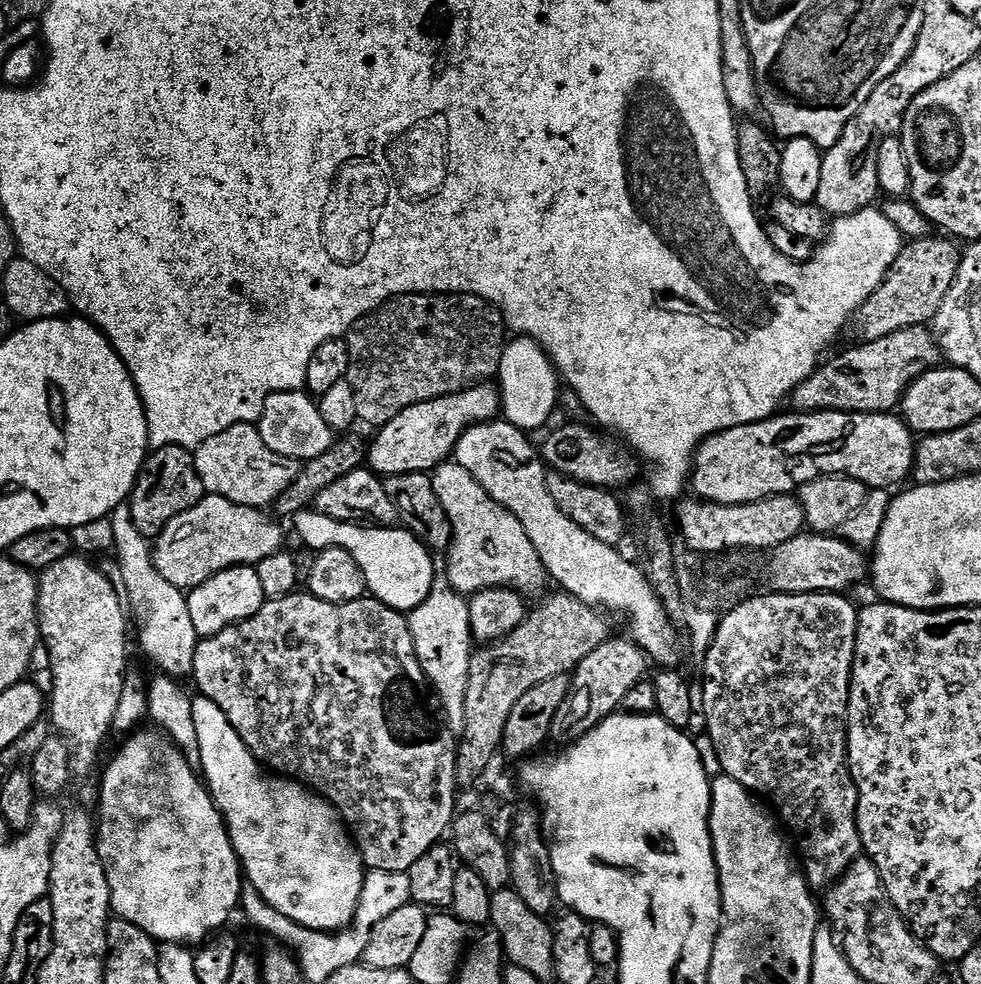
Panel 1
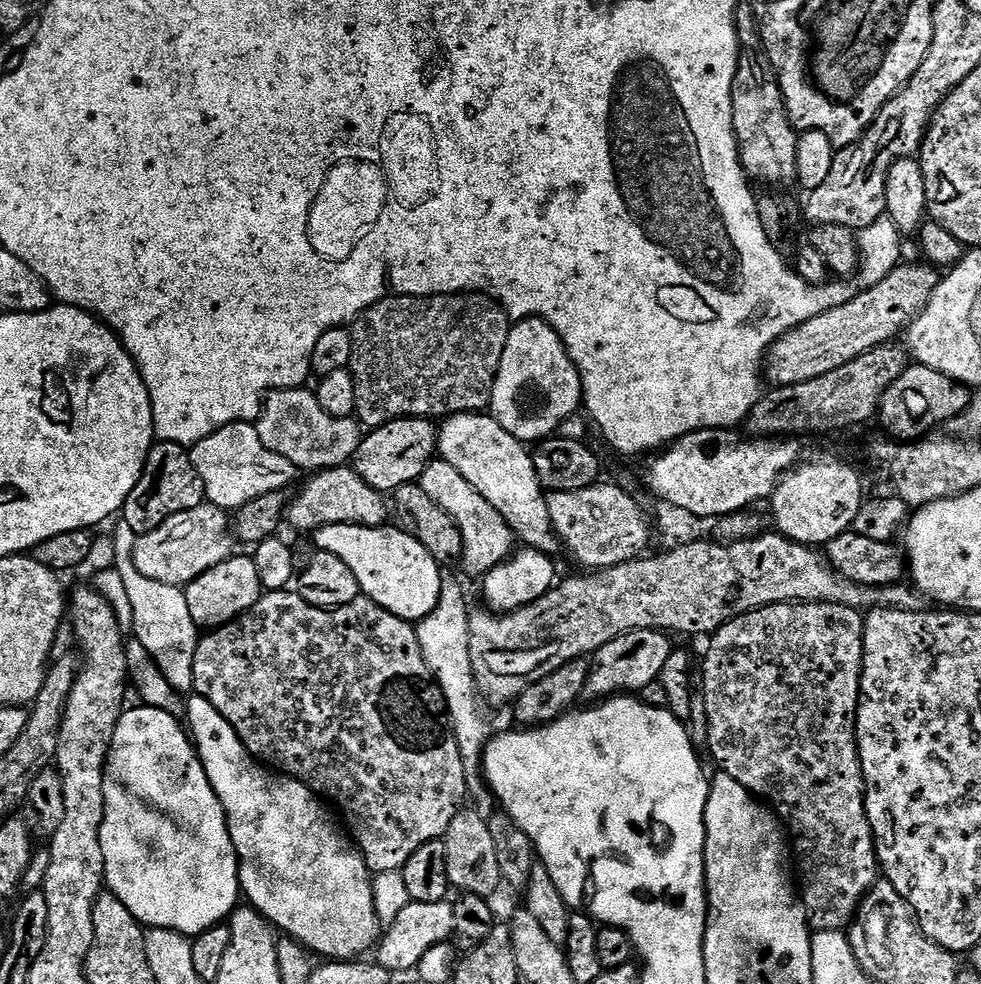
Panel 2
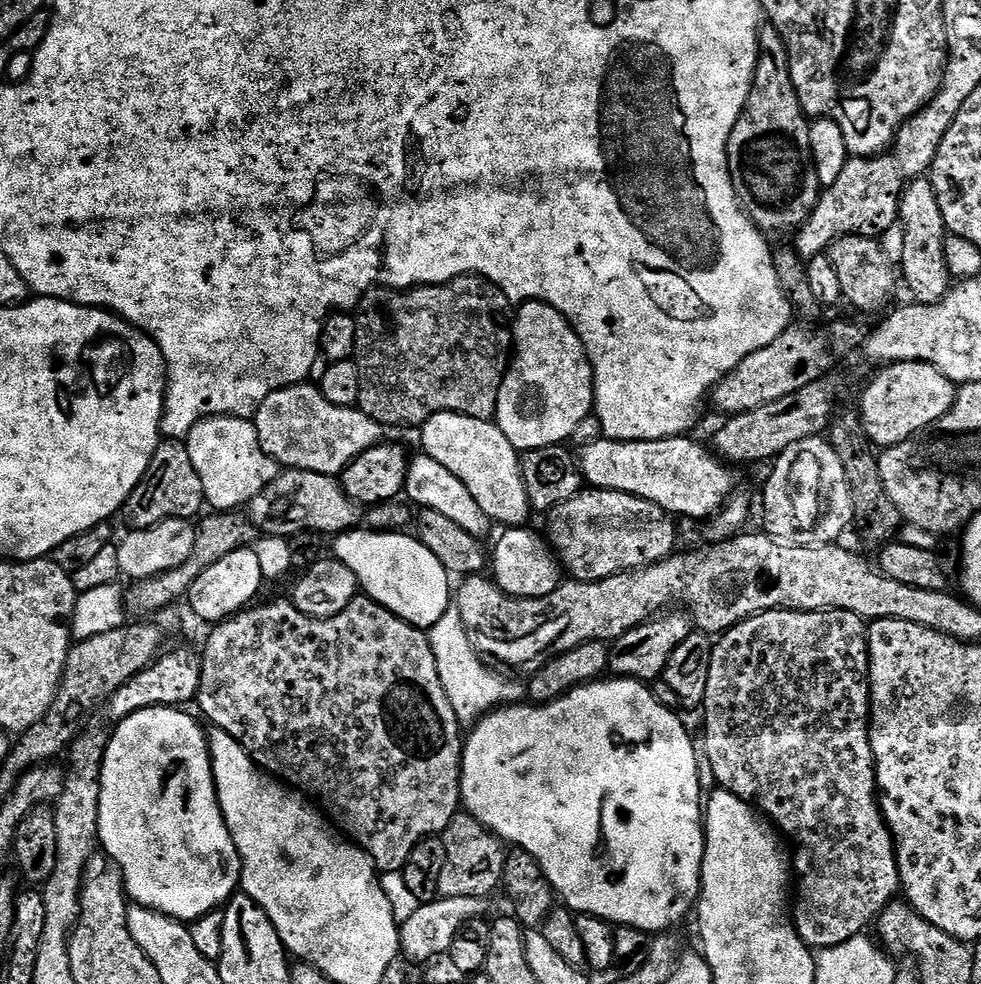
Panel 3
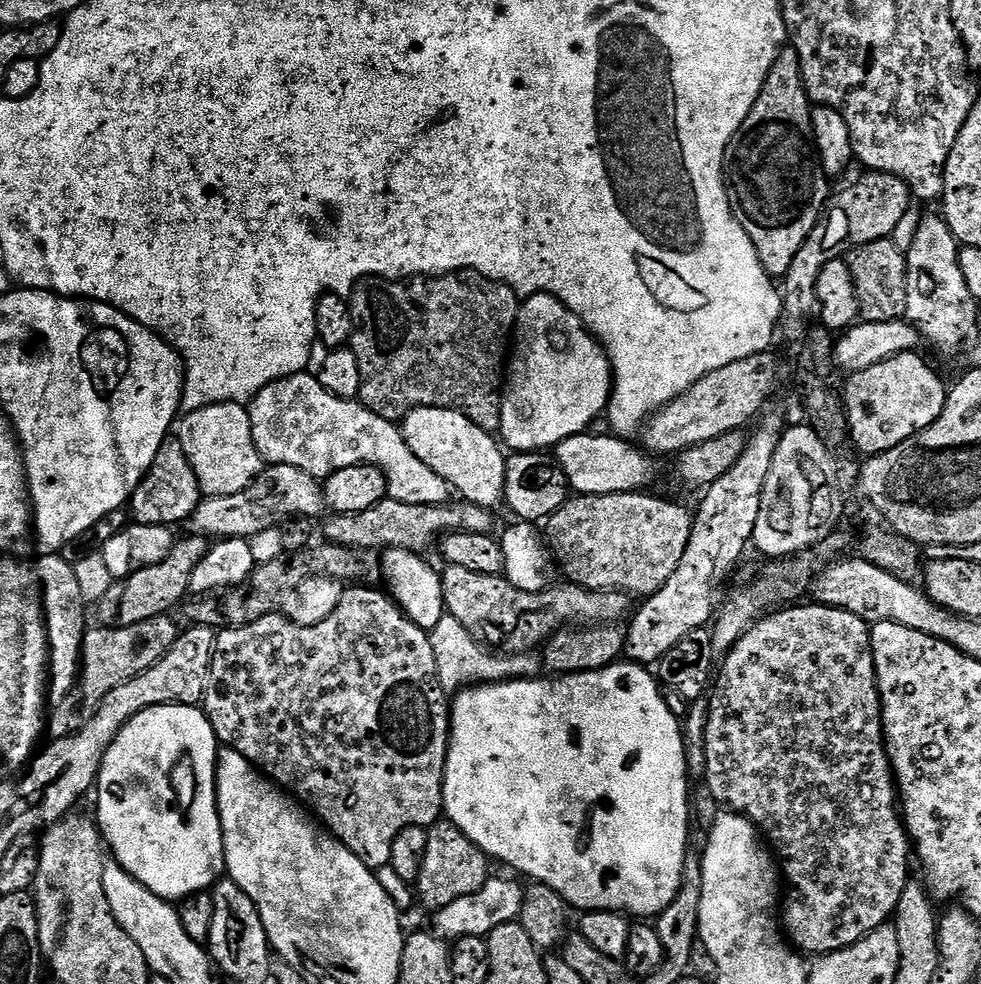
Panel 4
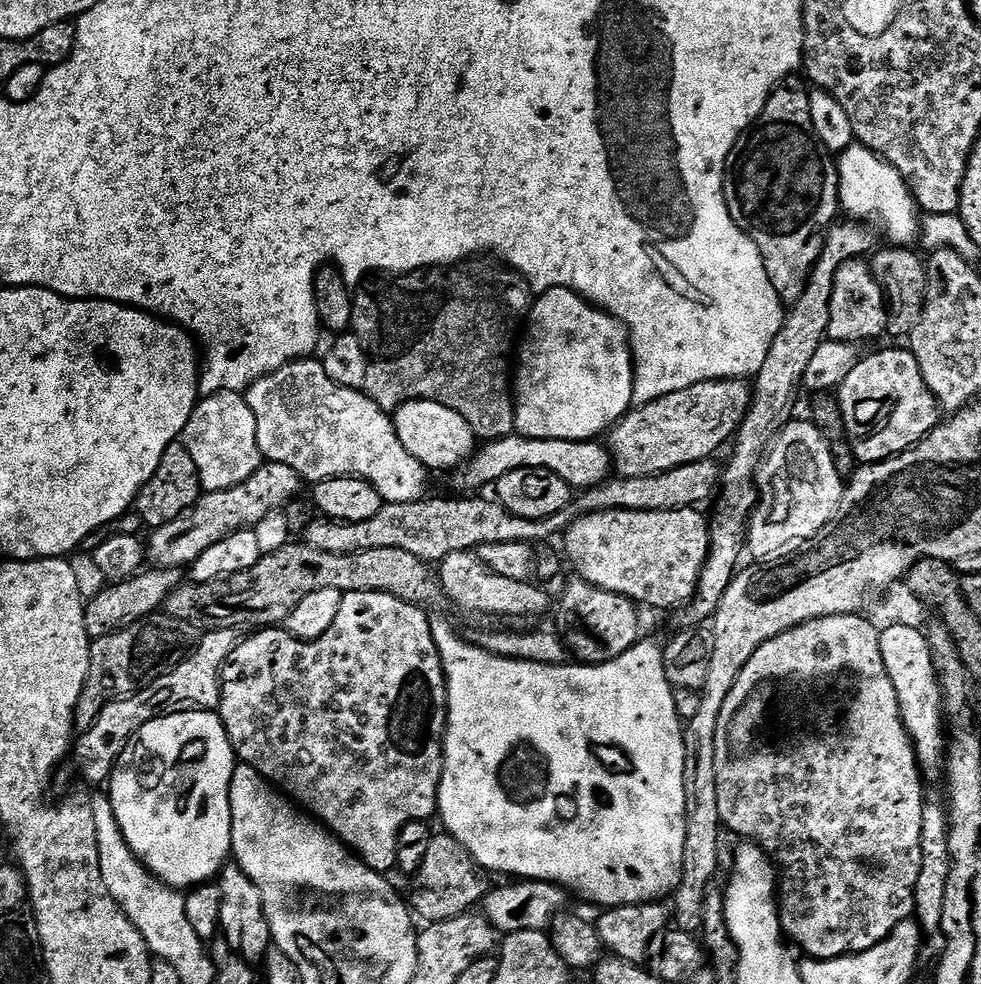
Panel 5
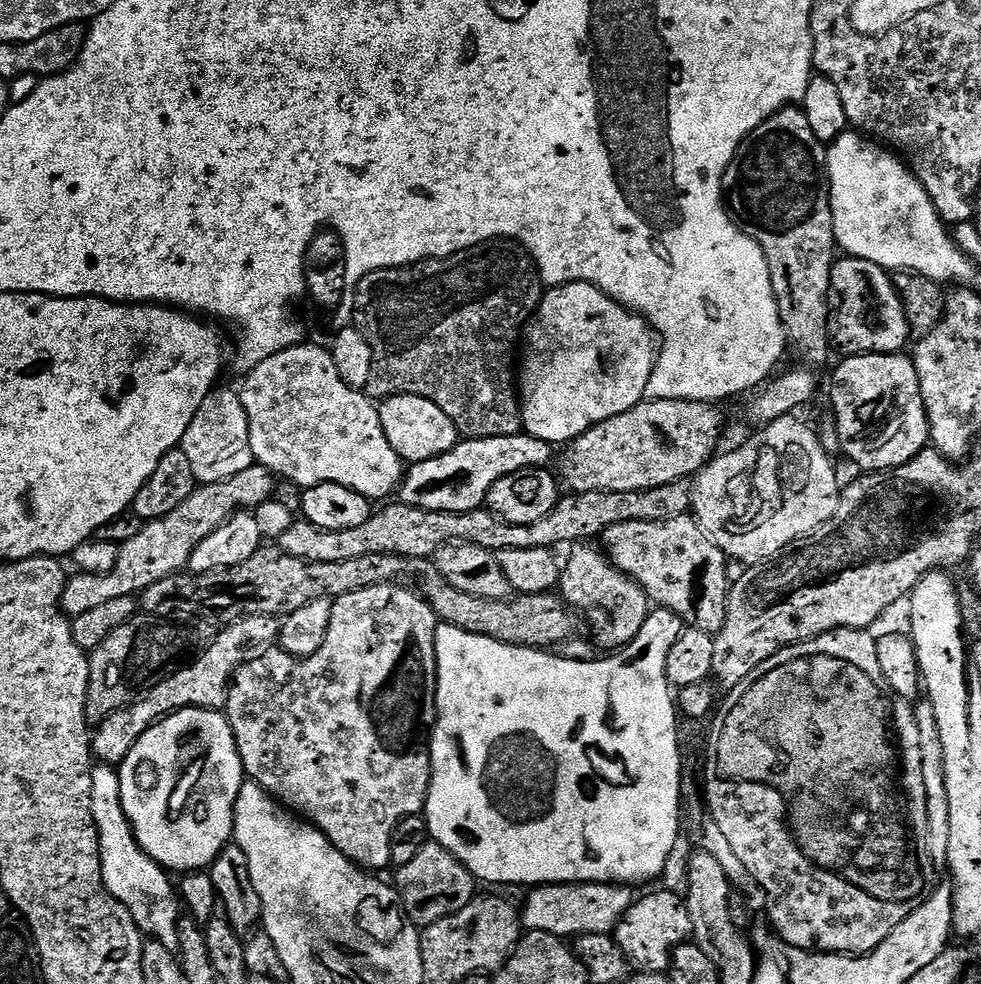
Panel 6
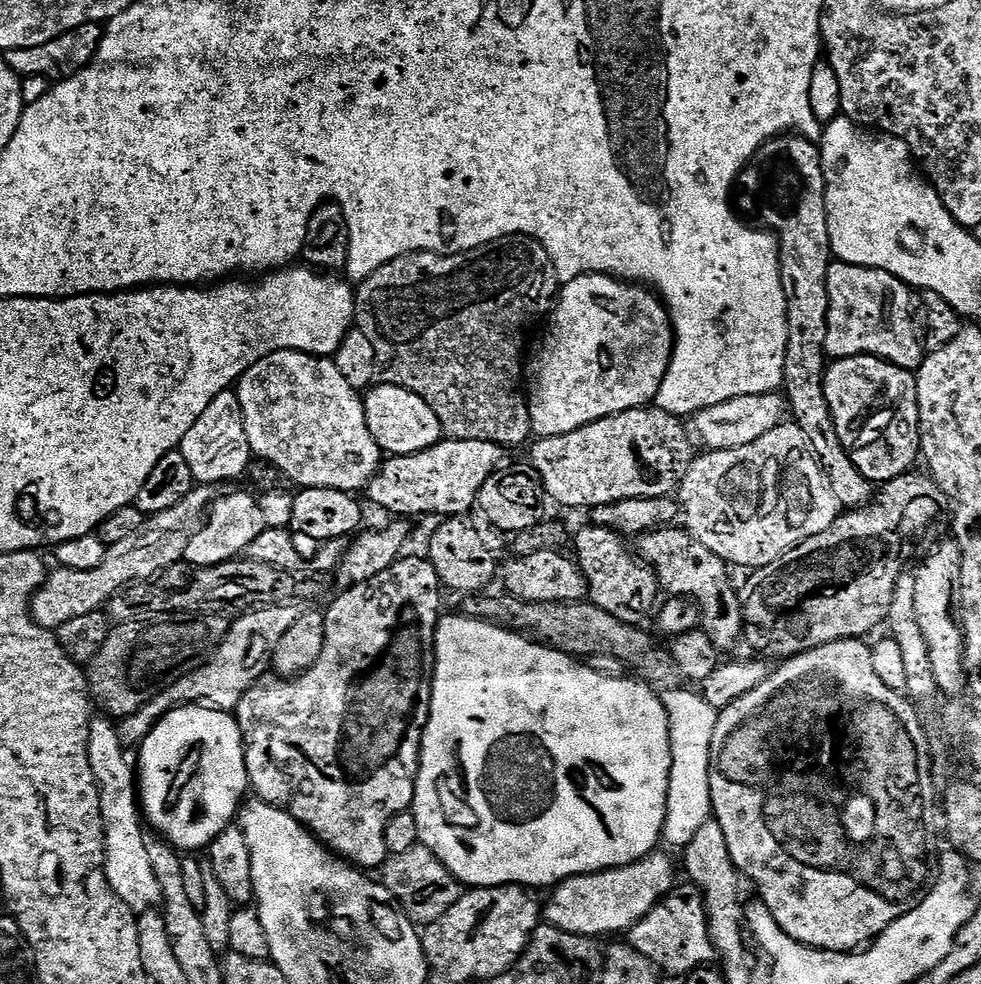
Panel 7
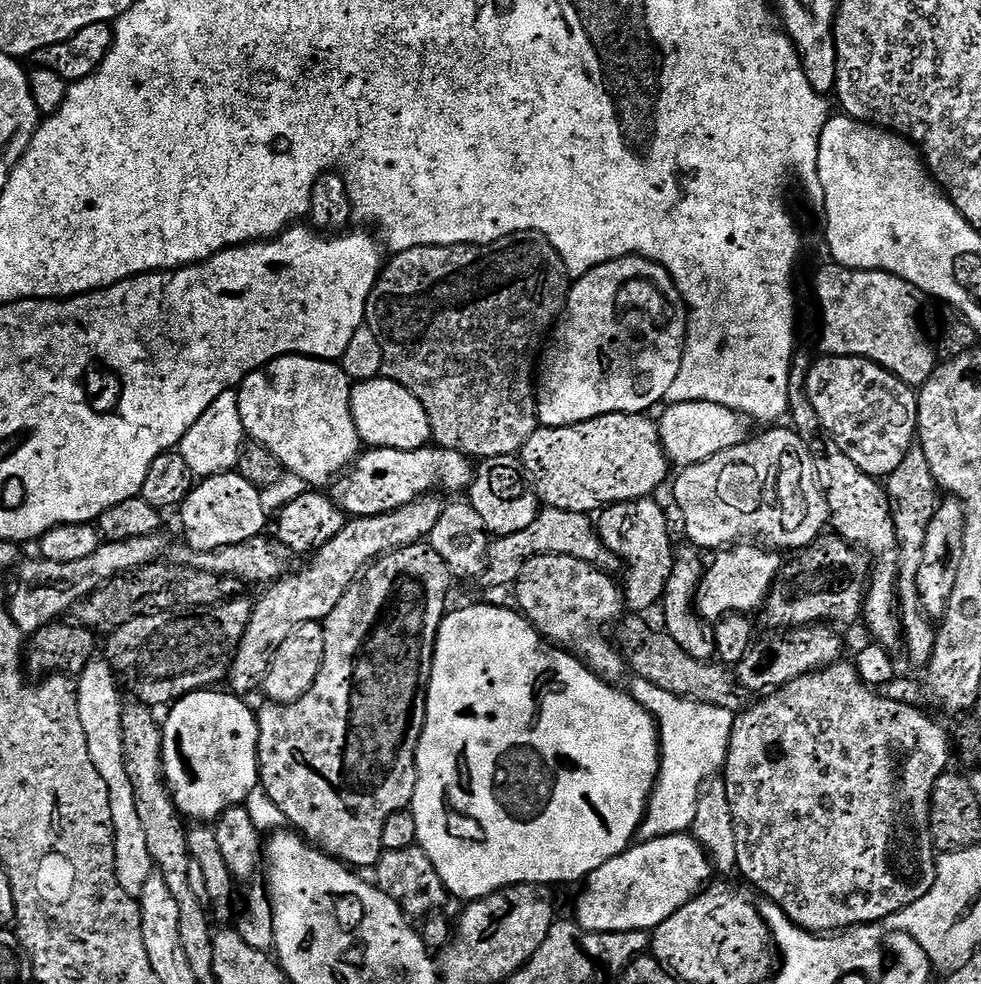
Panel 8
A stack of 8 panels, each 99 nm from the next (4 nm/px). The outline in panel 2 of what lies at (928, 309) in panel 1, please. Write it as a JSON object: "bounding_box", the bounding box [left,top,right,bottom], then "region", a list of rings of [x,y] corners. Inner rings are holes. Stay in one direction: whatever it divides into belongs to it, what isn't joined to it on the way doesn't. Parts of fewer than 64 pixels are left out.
{"bounding_box":[766,263,941,388],"region":[[[930,263],[897,264],[894,271],[882,278],[882,282],[857,291],[850,302],[802,322],[777,340],[766,357],[767,383],[769,380],[769,385],[781,388],[810,382],[810,378],[822,378],[822,374],[838,370],[838,366],[874,350],[880,344],[895,341],[896,335],[899,332],[901,335],[916,316],[922,314],[941,279],[941,273]]]}

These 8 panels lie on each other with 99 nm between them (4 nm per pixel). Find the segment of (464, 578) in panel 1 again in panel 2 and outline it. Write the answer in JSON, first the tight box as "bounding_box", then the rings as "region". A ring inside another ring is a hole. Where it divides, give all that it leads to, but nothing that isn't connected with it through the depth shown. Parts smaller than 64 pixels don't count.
{"bounding_box":[418,458,513,578],"region":[[[439,458],[429,460],[418,483],[434,502],[438,502],[438,506],[442,506],[442,510],[446,510],[446,514],[450,514],[450,518],[454,518],[464,543],[462,565],[470,575],[483,578],[494,565],[503,564],[513,555],[512,527],[498,510],[494,510],[494,506],[490,506],[490,502],[486,502],[486,498],[482,498],[482,494],[478,494],[478,490],[474,490],[474,486],[470,486],[470,482],[466,482],[466,478],[462,478],[462,474],[458,474],[458,470],[454,470],[454,466],[450,466],[450,462]]]}

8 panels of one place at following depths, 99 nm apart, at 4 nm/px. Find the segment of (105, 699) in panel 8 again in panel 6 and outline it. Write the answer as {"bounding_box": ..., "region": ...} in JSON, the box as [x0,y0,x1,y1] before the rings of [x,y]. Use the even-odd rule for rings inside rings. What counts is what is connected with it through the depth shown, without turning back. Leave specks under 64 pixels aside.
{"bounding_box":[90,762,182,949],"region":[[[100,762],[93,767],[90,810],[100,835],[100,861],[106,890],[110,890],[110,894],[114,894],[114,898],[118,898],[118,902],[130,910],[134,922],[145,937],[160,940],[162,946],[167,948],[179,949],[182,901],[173,881],[172,884],[168,881],[169,873],[140,849],[136,835],[132,832],[132,823],[126,818],[126,810],[122,810],[119,771],[111,764]]]}

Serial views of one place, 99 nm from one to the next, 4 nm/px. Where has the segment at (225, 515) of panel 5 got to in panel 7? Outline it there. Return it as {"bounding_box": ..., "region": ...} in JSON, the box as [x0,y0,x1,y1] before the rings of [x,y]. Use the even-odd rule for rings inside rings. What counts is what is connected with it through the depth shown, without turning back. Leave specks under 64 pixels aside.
{"bounding_box":[30,484,213,630],"region":[[[196,484],[190,494],[178,502],[178,506],[151,513],[142,527],[130,534],[130,538],[122,538],[122,542],[107,545],[102,562],[98,562],[94,570],[53,567],[53,572],[51,569],[45,575],[43,584],[32,597],[30,611],[36,623],[49,630],[59,630],[63,624],[70,622],[70,618],[82,618],[82,614],[101,611],[123,588],[151,580],[181,563],[186,546],[190,546],[190,538],[198,534],[202,517],[212,506],[212,492],[213,485]]]}

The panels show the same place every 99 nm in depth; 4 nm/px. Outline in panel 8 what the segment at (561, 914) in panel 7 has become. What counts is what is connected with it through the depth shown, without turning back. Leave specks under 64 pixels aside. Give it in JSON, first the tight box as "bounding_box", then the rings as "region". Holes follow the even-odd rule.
{"bounding_box":[574,834,714,933],"region":[[[690,834],[633,843],[628,851],[587,877],[574,919],[591,932],[651,933],[700,895],[713,879],[712,872],[714,865],[708,853]]]}

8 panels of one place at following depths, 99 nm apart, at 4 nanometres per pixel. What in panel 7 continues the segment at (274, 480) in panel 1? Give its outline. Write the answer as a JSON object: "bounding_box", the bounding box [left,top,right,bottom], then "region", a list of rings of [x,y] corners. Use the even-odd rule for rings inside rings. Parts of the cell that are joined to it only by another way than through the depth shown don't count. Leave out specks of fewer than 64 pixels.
{"bounding_box":[178,391,254,486],"region":[[[235,391],[218,394],[218,398],[214,398],[214,402],[206,406],[206,410],[202,410],[202,418],[198,418],[194,426],[186,430],[186,438],[182,438],[178,451],[190,465],[190,474],[196,484],[218,486],[222,480],[234,480],[243,472],[245,475],[249,471],[254,457],[246,438],[240,399]]]}

